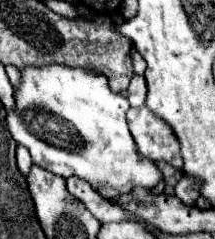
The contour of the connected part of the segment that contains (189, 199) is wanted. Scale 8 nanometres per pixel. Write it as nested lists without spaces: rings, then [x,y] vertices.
[[[183,177],[177,187],[175,187],[177,197],[185,203],[185,205],[195,205],[197,197],[199,197],[199,183],[193,177]]]

